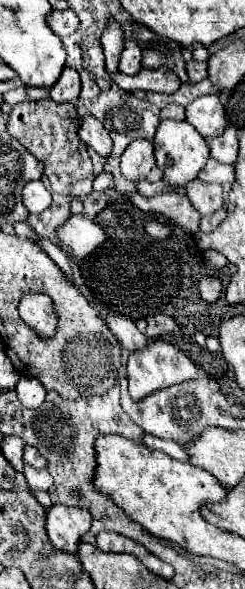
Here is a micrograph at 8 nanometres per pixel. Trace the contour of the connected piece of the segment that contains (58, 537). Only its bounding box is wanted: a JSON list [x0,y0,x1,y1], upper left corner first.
[47,505,91,553]

